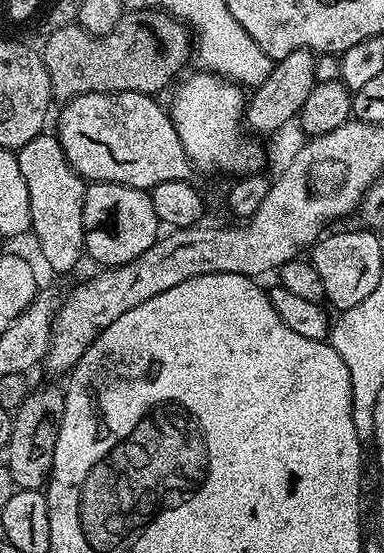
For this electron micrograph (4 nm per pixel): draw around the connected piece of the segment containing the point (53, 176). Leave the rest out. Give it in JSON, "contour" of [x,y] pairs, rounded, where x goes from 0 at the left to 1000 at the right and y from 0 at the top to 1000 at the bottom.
{"contour":[[[109,239],[89,246],[89,253],[52,266],[42,288],[47,304],[57,304],[57,325],[68,325],[68,347],[78,362],[78,418],[96,430],[122,476],[146,488],[148,497],[167,499],[224,459],[214,398],[221,324],[177,295],[154,248],[135,239]]]}

